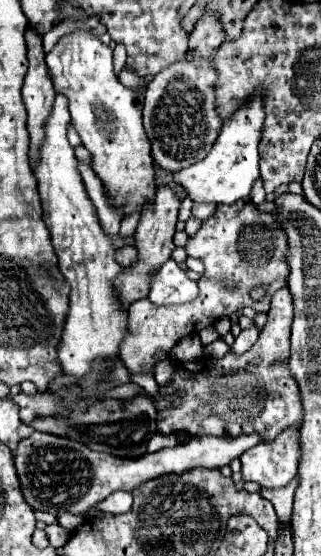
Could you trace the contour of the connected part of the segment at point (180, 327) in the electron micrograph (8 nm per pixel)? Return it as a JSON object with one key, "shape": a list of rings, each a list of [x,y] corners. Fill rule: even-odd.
{"shape":[[[250,200],[234,202],[234,206],[216,206],[216,212],[202,222],[202,228],[188,238],[186,252],[206,266],[206,274],[198,280],[200,294],[196,300],[178,306],[156,306],[148,298],[138,300],[128,308],[128,332],[120,344],[120,358],[130,374],[154,370],[154,352],[170,352],[174,344],[206,326],[212,326],[222,316],[232,316],[250,306],[256,312],[270,310],[270,296],[288,286],[288,236],[278,222],[276,214],[260,212]],[[254,286],[266,288],[266,298],[254,302],[250,290]]]}

